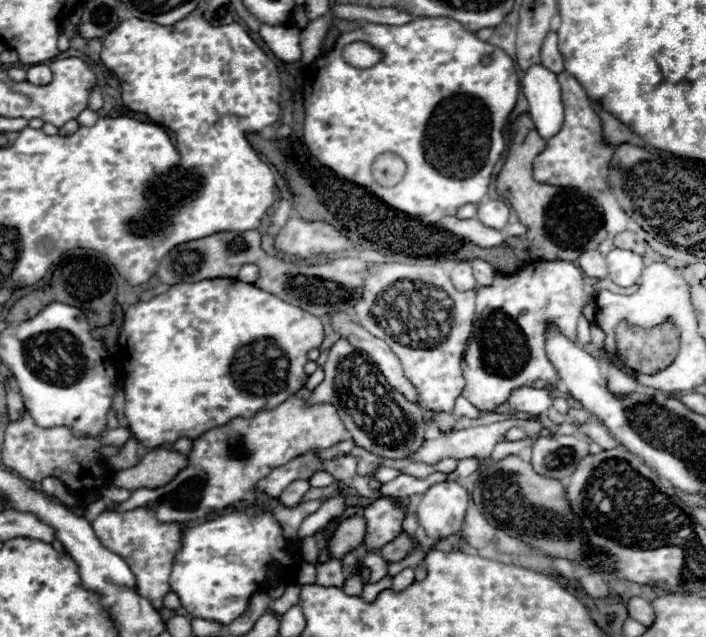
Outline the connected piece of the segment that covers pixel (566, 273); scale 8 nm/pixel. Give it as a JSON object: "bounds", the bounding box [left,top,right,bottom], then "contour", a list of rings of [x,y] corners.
{"bounds":[462,260,584,410],"contour":[[[534,260],[514,274],[496,272],[492,286],[476,290],[474,330],[462,362],[466,378],[462,396],[478,410],[496,410],[518,386],[542,380],[556,388],[560,378],[546,356],[544,338],[548,326],[556,326],[560,334],[576,340],[576,322],[584,304],[584,274],[572,262]]]}

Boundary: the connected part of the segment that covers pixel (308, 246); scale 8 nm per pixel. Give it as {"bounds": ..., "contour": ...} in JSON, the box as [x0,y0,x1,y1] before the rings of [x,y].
{"bounds":[276,218,354,258],"contour":[[[290,218],[276,238],[276,248],[300,258],[310,258],[320,252],[340,252],[350,246],[354,244],[330,224],[306,222],[300,218]]]}

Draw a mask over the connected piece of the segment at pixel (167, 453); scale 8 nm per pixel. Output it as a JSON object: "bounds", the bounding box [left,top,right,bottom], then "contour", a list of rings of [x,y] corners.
{"bounds":[112,448,188,490],"contour":[[[156,448],[150,450],[136,466],[116,472],[112,484],[126,490],[158,488],[168,484],[180,470],[184,470],[184,466],[188,466],[186,456],[178,454],[176,450]]]}

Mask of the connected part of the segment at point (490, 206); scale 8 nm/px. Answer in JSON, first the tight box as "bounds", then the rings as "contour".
{"bounds":[476,200,510,230],"contour":[[[486,200],[486,202],[480,202],[478,204],[476,218],[482,224],[500,230],[508,222],[508,214],[510,214],[510,208],[508,208],[506,202],[502,202],[502,200]]]}

